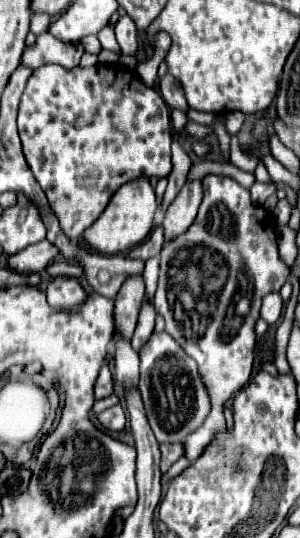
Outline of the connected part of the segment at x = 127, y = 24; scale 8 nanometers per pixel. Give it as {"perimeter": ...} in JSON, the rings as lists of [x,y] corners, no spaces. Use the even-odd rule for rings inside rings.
{"perimeter":[[[121,16],[115,24],[115,34],[117,34],[117,42],[121,46],[121,54],[123,56],[135,56],[137,48],[139,48],[135,22],[129,16]]]}

